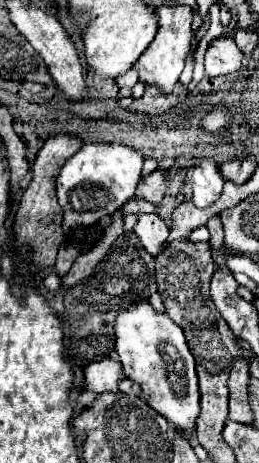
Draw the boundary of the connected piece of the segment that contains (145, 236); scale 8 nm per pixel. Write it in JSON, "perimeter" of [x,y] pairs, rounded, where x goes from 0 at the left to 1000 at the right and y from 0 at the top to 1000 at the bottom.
{"perimeter":[[[529,462],[529,484],[514,492],[514,501],[537,510],[544,527],[560,531],[560,540],[598,553],[629,540],[629,527],[645,523],[653,510],[653,492],[645,484],[606,467],[606,462]]]}

